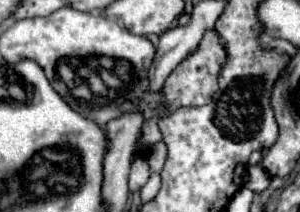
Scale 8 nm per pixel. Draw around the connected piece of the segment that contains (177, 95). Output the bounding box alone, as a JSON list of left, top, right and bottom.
[139,30,227,148]

